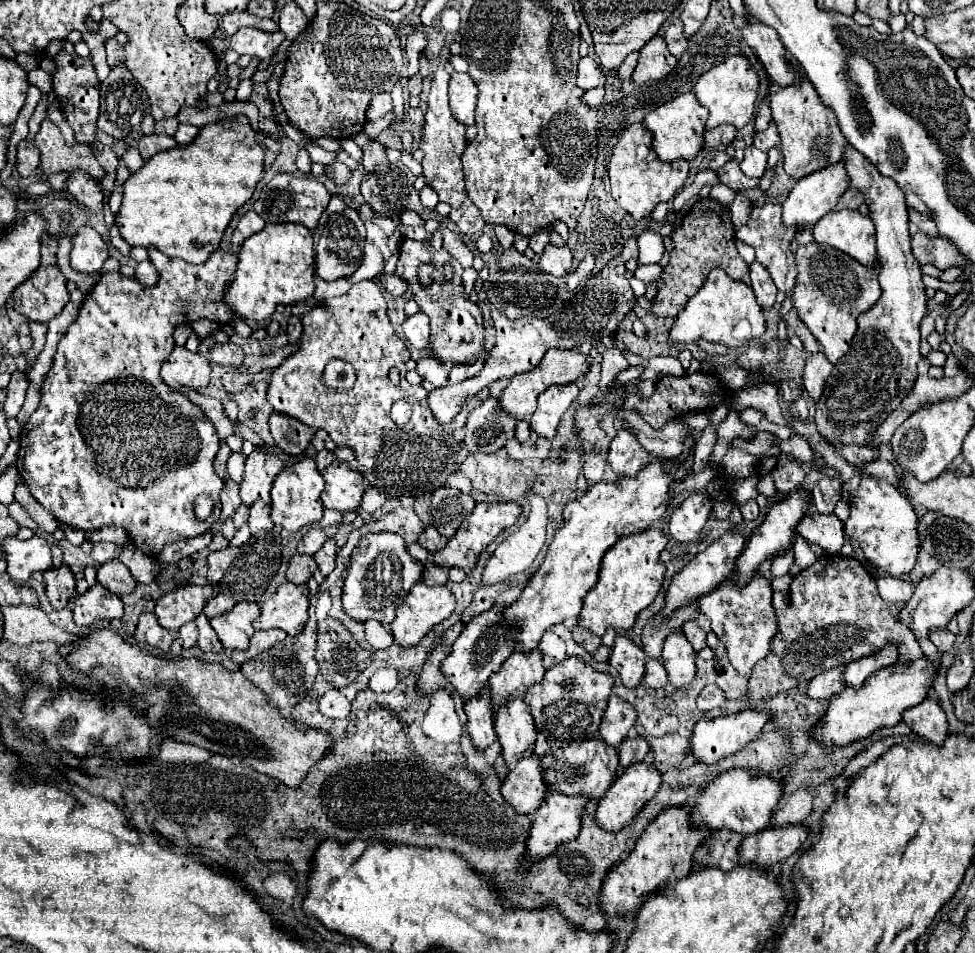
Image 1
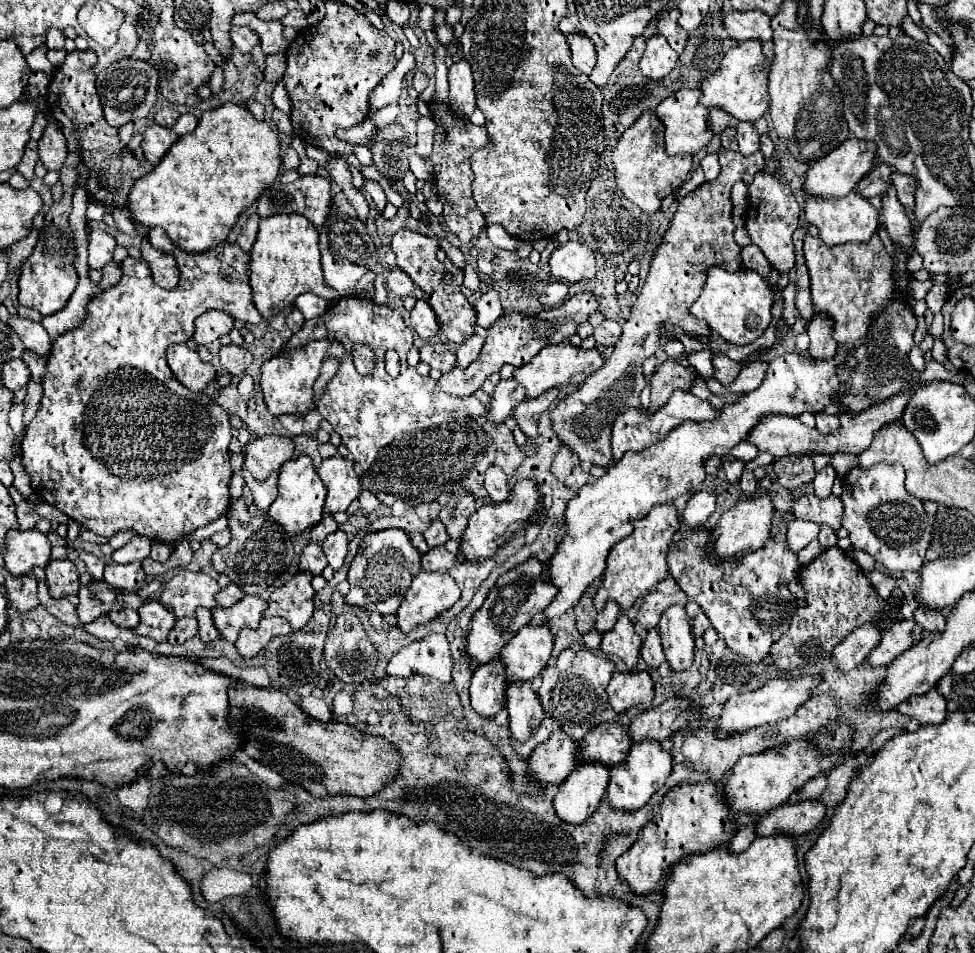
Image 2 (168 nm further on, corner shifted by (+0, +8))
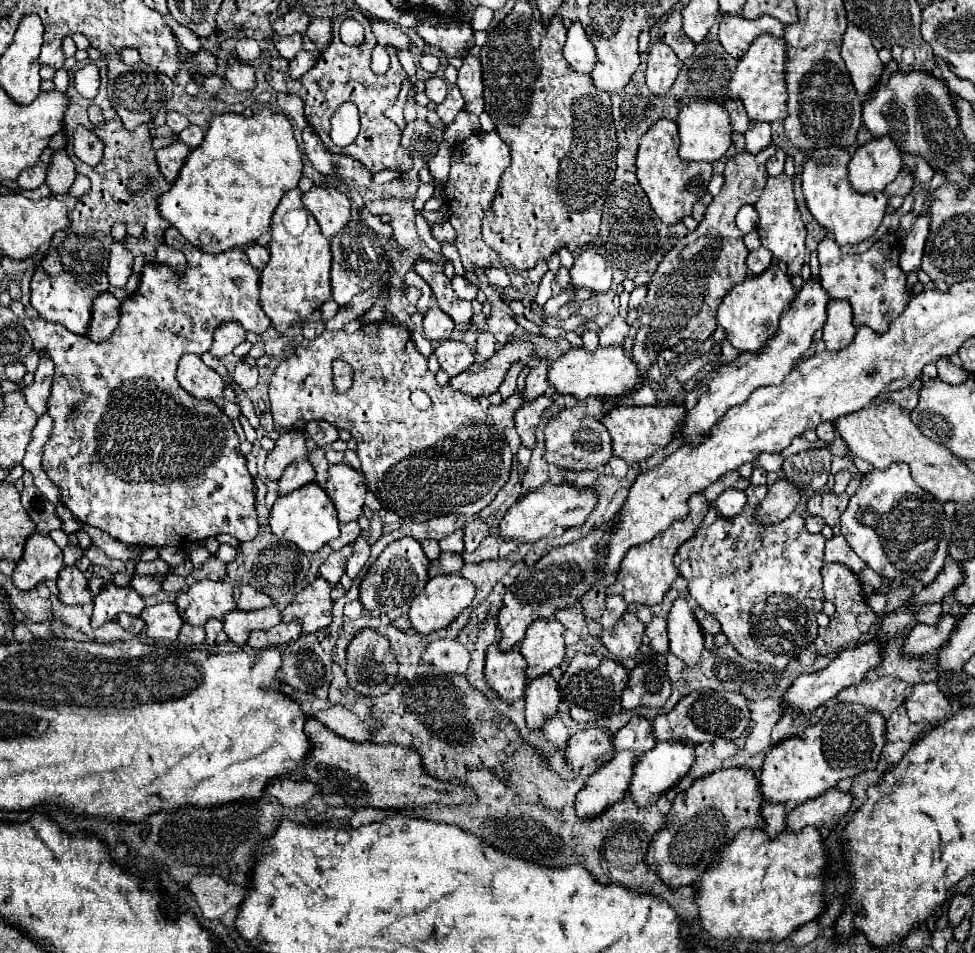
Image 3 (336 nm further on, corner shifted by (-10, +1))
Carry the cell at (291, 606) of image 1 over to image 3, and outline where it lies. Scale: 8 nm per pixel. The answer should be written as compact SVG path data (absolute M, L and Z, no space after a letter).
M316 579L304 591L300 591L292 603L282 611L282 619L300 619L304 633L316 633L332 621L332 585L326 579Z

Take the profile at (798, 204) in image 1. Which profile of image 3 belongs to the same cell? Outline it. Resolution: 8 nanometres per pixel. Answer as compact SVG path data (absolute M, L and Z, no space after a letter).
M884 135L858 147L850 161L850 183L858 193L884 191L902 169L902 153L892 137Z

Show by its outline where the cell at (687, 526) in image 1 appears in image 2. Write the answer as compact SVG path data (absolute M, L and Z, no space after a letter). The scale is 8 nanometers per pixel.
M700 490L700 492L694 492L686 504L686 508L682 510L682 522L690 528L698 528L702 526L710 514L714 512L714 494L706 492L706 490Z

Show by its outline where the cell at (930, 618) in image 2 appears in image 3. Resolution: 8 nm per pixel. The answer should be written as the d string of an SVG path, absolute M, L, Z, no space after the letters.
M932 603L932 605L920 605L920 607L912 607L914 615L918 621L924 623L936 623L940 619L942 613L942 605L940 603Z

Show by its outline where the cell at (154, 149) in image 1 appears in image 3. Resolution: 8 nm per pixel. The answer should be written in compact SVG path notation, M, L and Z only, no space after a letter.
M182 141L180 143L174 143L174 145L168 145L160 151L156 151L156 161L158 161L158 167L162 171L162 175L166 177L168 183L174 183L186 157L190 153L190 147L184 145Z

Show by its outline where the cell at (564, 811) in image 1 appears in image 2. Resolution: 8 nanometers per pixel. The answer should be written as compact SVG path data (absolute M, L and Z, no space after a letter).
M604 764L578 766L560 786L554 798L556 816L568 824L582 824L598 808L610 770Z

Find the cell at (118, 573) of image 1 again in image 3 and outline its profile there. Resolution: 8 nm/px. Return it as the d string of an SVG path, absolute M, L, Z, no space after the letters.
M134 575L132 577L132 587L142 595L156 595L162 591L162 583L164 583L164 575Z

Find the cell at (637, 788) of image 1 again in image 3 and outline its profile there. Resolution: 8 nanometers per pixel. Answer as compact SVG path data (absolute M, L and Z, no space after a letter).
M668 741L656 743L656 747L652 751L644 753L634 767L634 775L632 775L632 783L630 783L630 797L640 807L654 805L660 795L664 795L670 787L674 787L690 771L694 759L696 759L694 745L690 745L690 743L668 743Z

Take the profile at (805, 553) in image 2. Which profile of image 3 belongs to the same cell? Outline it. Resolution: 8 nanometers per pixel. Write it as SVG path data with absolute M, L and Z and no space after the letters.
M842 535L838 537L832 537L826 541L826 557L824 561L826 563L842 563L842 565L852 565L852 561L856 559L858 555L852 553L852 549L848 547L848 543L844 541Z

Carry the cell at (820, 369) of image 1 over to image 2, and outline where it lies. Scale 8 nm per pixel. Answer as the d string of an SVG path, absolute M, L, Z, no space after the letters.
M814 316L814 320L808 324L808 336L810 336L810 358L834 358L838 344L832 338L832 322L824 316Z

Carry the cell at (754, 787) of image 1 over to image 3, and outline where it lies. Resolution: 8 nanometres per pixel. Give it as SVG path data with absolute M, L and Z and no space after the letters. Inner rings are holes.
M834 703L826 709L816 727L808 727L804 737L788 737L774 745L764 759L760 773L760 793L766 801L798 805L836 787L840 779L876 769L886 743L886 719L858 703ZM824 723L824 741L822 725ZM824 745L824 753L822 753Z

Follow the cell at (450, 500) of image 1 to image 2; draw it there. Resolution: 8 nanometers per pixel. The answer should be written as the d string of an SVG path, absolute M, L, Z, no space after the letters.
M454 494L450 496L450 500L442 506L440 514L438 514L438 520L446 526L448 534L454 538L454 540L460 540L464 528L466 528L466 522L470 518L470 514L476 510L476 500L468 494Z

